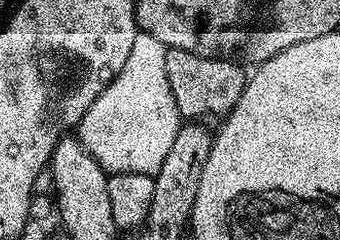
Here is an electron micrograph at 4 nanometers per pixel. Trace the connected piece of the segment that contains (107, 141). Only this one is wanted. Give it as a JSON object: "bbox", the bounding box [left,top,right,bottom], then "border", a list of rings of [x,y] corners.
{"bbox":[78,33,182,176],"border":[[[138,33],[130,48],[130,57],[126,57],[126,65],[122,65],[122,73],[110,81],[110,85],[82,117],[78,128],[80,142],[96,158],[98,165],[111,174],[146,173],[155,176],[156,171],[162,169],[162,161],[166,161],[166,153],[170,153],[170,145],[174,145],[174,137],[178,137],[182,120],[174,93],[170,93],[170,81],[166,81],[167,52],[168,48],[162,45],[162,41]]]}

